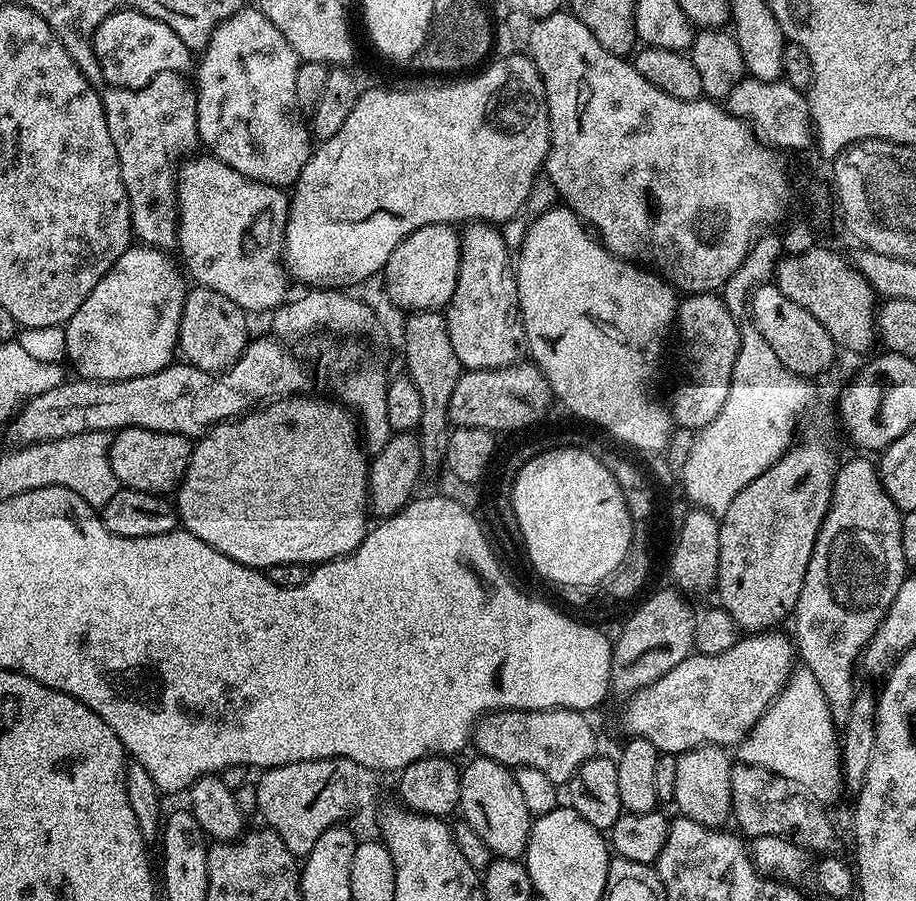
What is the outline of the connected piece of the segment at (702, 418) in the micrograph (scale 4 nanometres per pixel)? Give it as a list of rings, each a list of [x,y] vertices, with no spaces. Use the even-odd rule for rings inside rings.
[[[711,292],[688,294],[679,301],[675,323],[678,332],[688,343],[688,361],[684,364],[684,377],[672,392],[670,415],[675,427],[699,430],[710,426],[722,406],[726,406],[726,394],[730,394],[734,362],[740,349],[741,321],[732,313],[719,295]]]

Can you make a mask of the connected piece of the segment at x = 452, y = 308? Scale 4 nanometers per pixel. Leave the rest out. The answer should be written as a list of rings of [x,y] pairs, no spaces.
[[[472,222],[460,232],[460,265],[458,282],[446,309],[450,342],[464,370],[490,370],[517,363],[525,355],[524,321],[519,319],[520,303],[516,289],[514,256],[504,241],[503,231],[495,224]]]

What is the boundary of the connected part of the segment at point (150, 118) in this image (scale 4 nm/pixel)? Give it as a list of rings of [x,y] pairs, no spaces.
[[[158,72],[141,88],[108,86],[102,92],[106,126],[110,128],[110,138],[114,140],[114,150],[118,154],[122,186],[126,186],[126,198],[132,215],[132,235],[141,245],[153,250],[172,250],[177,247],[176,173],[181,161],[191,157],[200,144],[196,89],[190,86],[189,81],[187,84],[184,78],[178,72]]]

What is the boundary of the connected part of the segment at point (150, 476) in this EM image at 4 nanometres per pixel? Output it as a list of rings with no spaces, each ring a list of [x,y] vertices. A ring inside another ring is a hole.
[[[145,428],[119,429],[111,437],[108,446],[110,466],[121,486],[157,494],[171,493],[179,485],[180,479],[188,469],[188,459],[192,457],[192,450],[193,445],[189,437]]]

